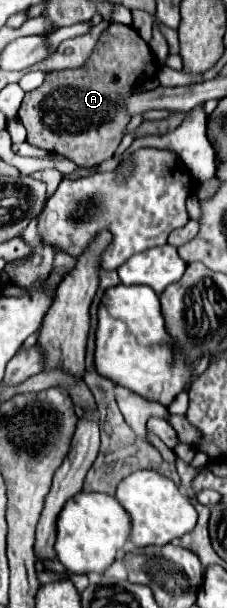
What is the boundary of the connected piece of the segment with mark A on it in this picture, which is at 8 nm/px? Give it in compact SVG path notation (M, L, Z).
M112 22L80 68L50 72L42 86L24 96L18 120L26 128L26 142L62 154L78 166L102 164L114 156L130 122L124 94L144 92L144 84L156 78L158 70L156 56L138 32L132 26Z

